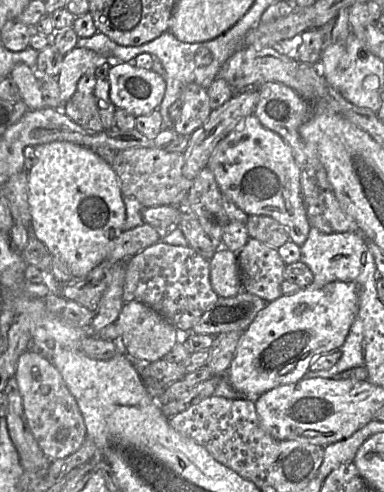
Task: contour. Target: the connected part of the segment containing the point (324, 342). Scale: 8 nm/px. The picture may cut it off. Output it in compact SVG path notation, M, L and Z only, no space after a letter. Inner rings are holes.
M334 281L320 288L308 286L294 294L281 295L267 303L243 331L225 377L236 391L253 401L279 385L301 381L316 357L341 348L356 318L358 307L359 288L354 282Z

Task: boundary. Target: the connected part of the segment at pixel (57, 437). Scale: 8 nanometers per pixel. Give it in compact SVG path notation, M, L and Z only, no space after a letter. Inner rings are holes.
M28 349L20 355L14 377L27 424L43 453L55 460L76 452L87 439L86 426L78 404L57 368L44 356Z

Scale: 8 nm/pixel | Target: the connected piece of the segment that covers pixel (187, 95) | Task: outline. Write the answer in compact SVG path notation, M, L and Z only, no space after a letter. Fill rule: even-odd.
M195 83L188 84L180 99L182 109L172 128L179 135L190 136L208 119L212 111L207 88Z

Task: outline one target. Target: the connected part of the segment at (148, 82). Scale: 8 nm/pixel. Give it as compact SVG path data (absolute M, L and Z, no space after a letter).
M114 61L109 69L109 97L116 108L135 117L158 110L166 82L158 73L136 67L133 62Z

